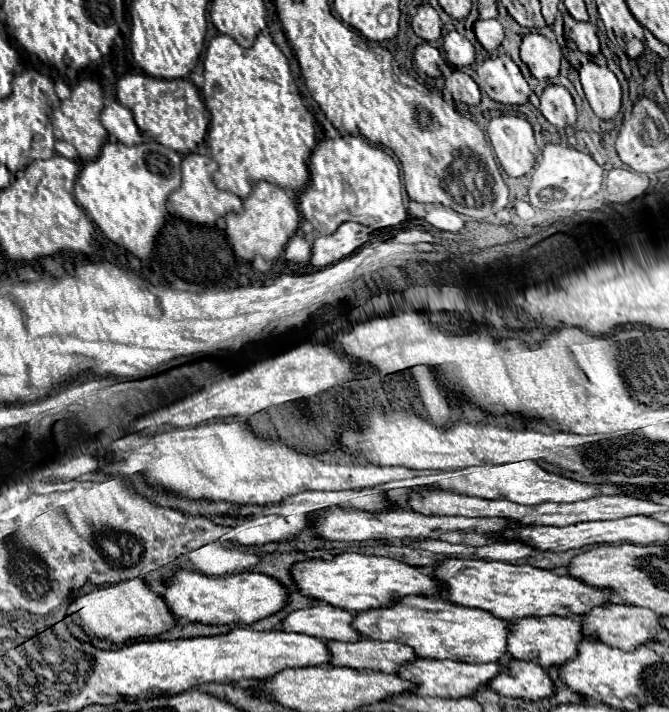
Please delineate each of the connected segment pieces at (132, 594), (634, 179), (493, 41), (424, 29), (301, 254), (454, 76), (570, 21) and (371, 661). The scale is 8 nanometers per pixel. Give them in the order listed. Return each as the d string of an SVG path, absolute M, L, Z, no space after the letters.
M132 578L126 582L118 582L106 588L96 588L80 598L76 598L68 610L68 616L88 634L112 644L124 644L134 638L152 638L166 632L170 626L176 624L176 618L168 610L166 602L148 590L144 580Z
M626 168L610 170L604 180L606 200L618 202L618 204L626 204L626 202L638 198L640 194L644 194L646 188L648 188L648 176L626 170Z
M476 20L474 22L476 40L490 52L496 50L504 40L504 28L498 20Z
M422 4L416 12L416 16L412 18L412 28L416 32L416 36L428 40L428 42L434 42L440 38L440 16L438 12L428 6L428 4Z
M294 234L292 240L288 240L288 244L284 248L284 258L290 262L306 264L310 260L310 254L312 254L312 246L304 240L302 234Z
M454 70L446 78L446 90L452 94L454 102L462 102L462 104L480 104L482 98L476 82L462 70Z
M564 14L564 34L576 42L580 52L596 56L600 52L600 42L596 36L596 26L590 22L578 22L570 14Z
M362 638L358 642L336 642L324 640L330 652L330 666L344 666L354 670L378 670L386 674L396 674L400 664L416 660L412 648L396 642L380 642Z

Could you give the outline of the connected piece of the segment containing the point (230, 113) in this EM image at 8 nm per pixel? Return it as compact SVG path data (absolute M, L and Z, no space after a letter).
M226 34L214 36L204 58L202 96L210 112L206 140L210 146L210 156L218 164L214 184L220 190L228 190L240 198L246 198L252 190L252 184L260 180L266 180L280 188L290 188L294 192L300 192L308 184L308 158L316 146L314 116L304 106L296 82L290 74L288 60L272 42L272 38L258 34L252 48L242 48Z

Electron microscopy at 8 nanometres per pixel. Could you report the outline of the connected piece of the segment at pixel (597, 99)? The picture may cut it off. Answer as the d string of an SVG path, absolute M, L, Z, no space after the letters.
M584 62L580 66L580 84L594 114L602 120L610 120L618 114L618 102L622 90L614 72L596 62Z

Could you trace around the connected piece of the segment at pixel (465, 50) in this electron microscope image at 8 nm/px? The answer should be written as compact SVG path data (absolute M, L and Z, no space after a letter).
M448 32L446 38L444 38L444 52L446 52L446 58L452 66L456 68L464 68L464 66L470 66L476 58L476 50L472 46L472 42L458 34L458 32Z

